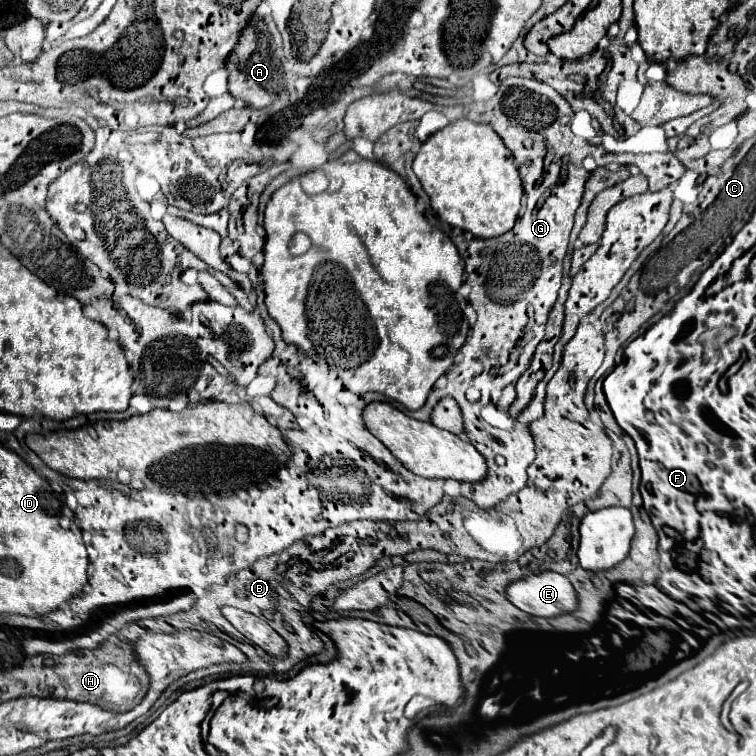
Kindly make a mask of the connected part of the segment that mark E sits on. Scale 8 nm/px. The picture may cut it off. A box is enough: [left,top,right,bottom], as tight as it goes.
[507,572,579,618]

